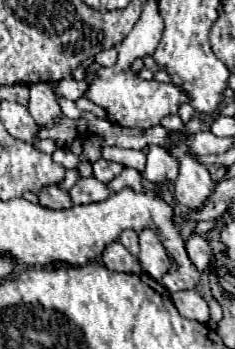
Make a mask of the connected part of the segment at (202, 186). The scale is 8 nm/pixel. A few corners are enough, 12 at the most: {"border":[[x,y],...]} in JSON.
{"border":[[173,114],[159,122],[175,134],[165,144],[179,162],[173,196],[199,208],[215,188],[209,170],[191,152],[185,122]]}

